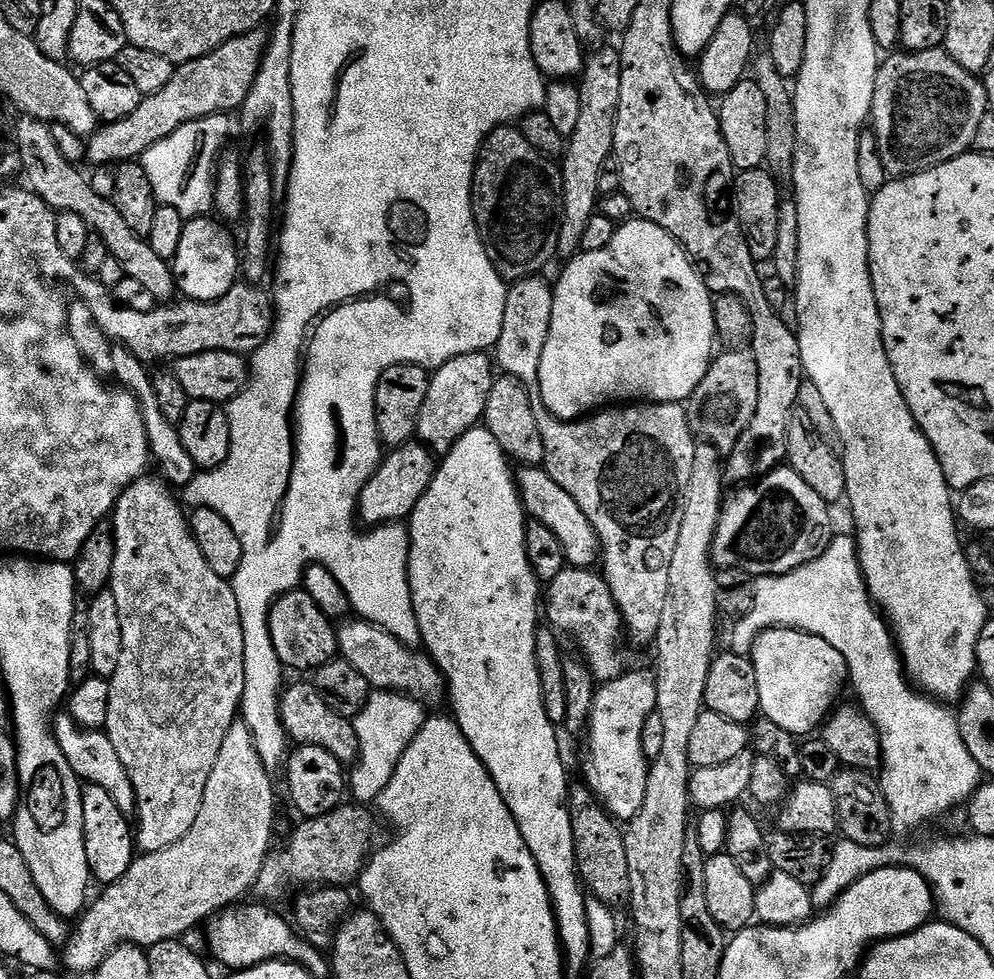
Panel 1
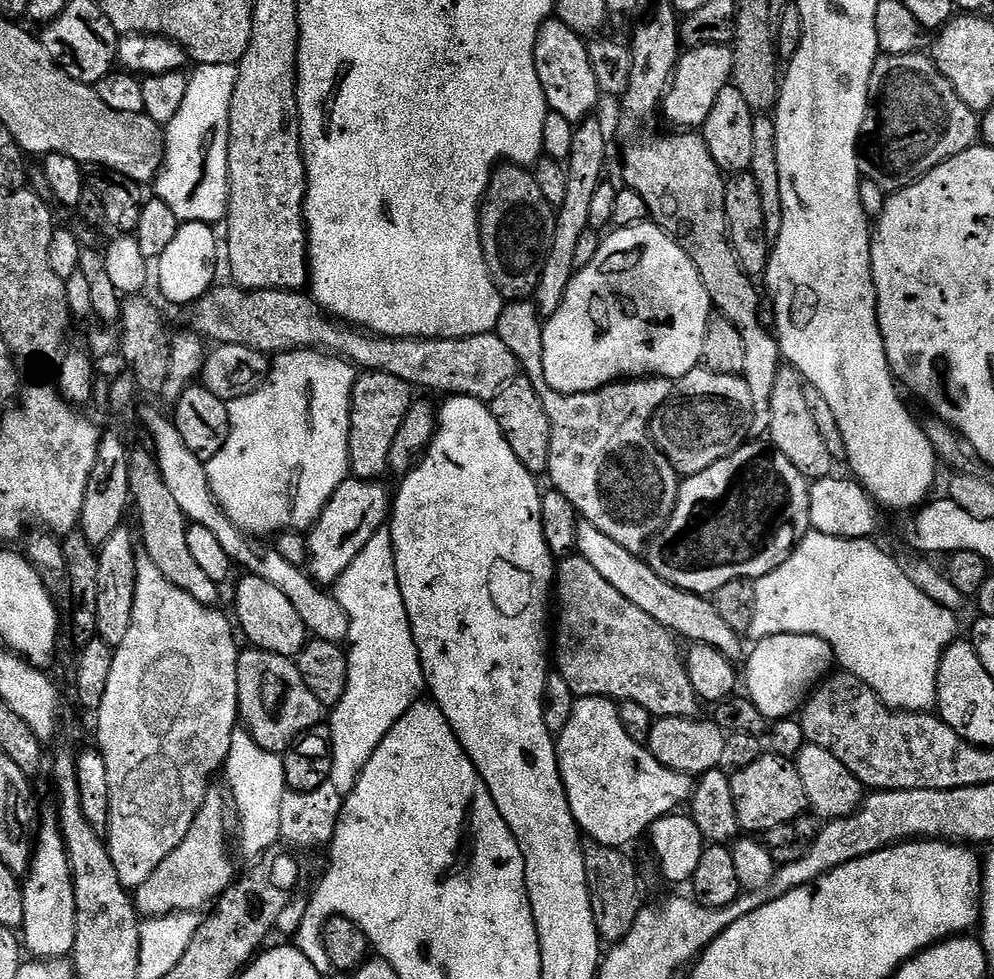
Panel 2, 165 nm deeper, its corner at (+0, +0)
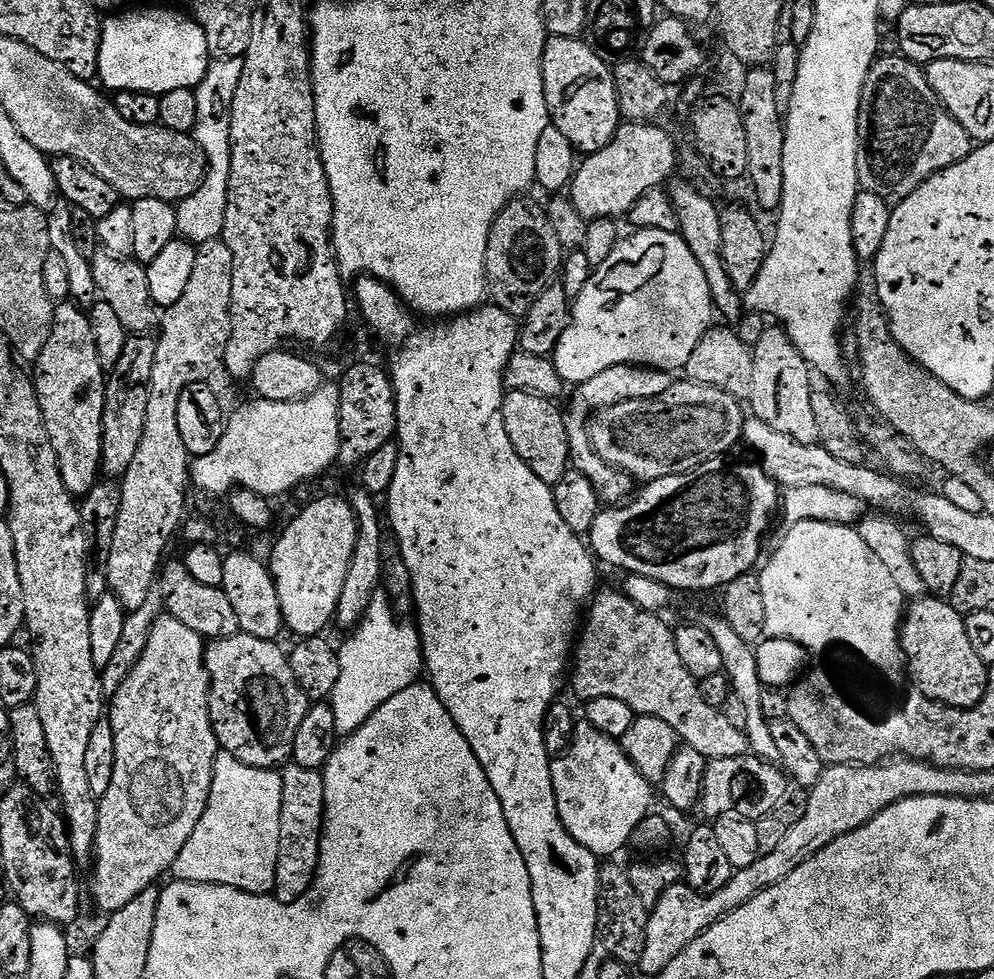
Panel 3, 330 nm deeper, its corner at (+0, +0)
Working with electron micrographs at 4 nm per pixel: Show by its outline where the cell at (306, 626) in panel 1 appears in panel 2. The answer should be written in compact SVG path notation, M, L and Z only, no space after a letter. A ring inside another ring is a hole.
M251 574L241 575L240 585L236 588L236 616L239 631L251 647L260 648L270 654L278 654L295 658L305 648L310 639L308 627L302 622L298 610L294 610L294 602L278 590L278 586L270 586L262 578Z

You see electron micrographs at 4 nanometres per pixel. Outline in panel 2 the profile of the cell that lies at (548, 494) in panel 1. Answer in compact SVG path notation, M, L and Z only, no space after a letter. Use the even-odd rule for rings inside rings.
M581 519L576 552L586 558L586 562L590 562L590 566L594 566L594 570L598 570L598 574L602 574L602 578L606 578L606 582L610 582L610 586L618 590L618 594L630 598L634 606L640 607L645 614L650 614L654 622L662 622L662 626L666 626L677 637L685 636L692 644L714 646L734 662L739 661L740 655L740 659L745 655L746 647L744 648L743 642L740 641L743 640L741 633L726 624L709 597L687 592L666 582L661 576L654 574L647 559L618 546L618 542L614 542L614 538L609 538L607 534L602 534L602 530L594 526L594 522Z

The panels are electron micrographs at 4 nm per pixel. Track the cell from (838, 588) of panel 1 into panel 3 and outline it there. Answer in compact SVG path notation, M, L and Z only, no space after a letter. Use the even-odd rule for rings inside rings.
M803 520L787 529L784 541L776 548L772 561L759 573L763 601L766 602L765 637L773 640L793 640L809 653L827 648L849 648L868 664L888 672L905 663L900 645L900 625L906 611L906 599L893 576L866 546L855 527L830 522Z

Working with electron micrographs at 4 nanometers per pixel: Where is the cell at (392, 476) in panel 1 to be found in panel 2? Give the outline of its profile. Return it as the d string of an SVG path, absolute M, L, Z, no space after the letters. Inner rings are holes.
M349 478L342 481L336 493L328 499L328 505L307 533L310 575L317 585L335 585L354 558L371 545L374 534L389 523L393 497L384 486L374 480Z

